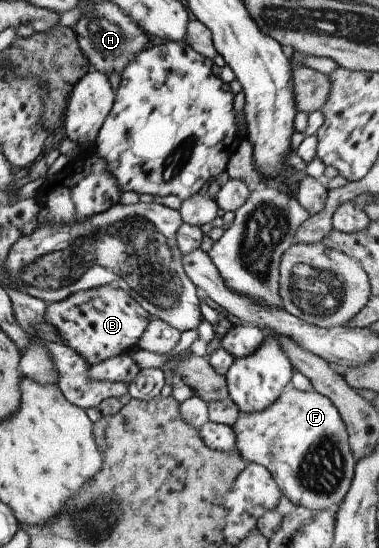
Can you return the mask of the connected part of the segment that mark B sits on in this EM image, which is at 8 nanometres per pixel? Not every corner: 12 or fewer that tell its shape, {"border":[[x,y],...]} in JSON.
{"border":[[114,282],[48,303],[88,366],[137,346],[151,316]]}

